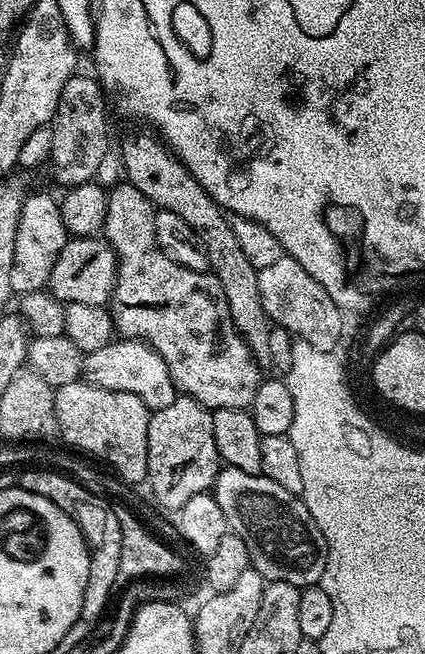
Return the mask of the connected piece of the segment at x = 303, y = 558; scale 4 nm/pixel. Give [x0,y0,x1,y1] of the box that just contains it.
[214,466,328,589]

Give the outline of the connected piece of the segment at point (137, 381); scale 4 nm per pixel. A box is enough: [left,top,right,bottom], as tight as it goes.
[82,339,178,413]

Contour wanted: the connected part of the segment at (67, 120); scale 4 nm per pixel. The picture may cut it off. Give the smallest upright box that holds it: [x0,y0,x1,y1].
[50,74,108,189]

